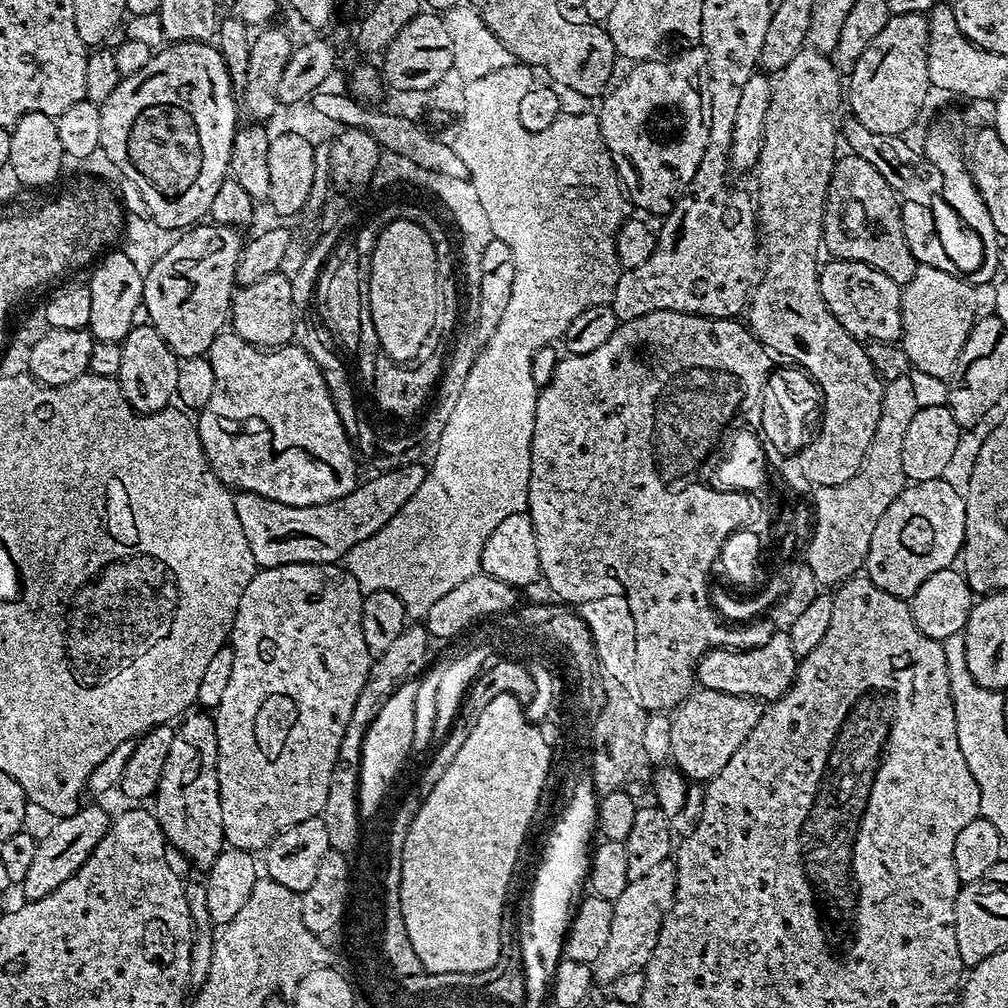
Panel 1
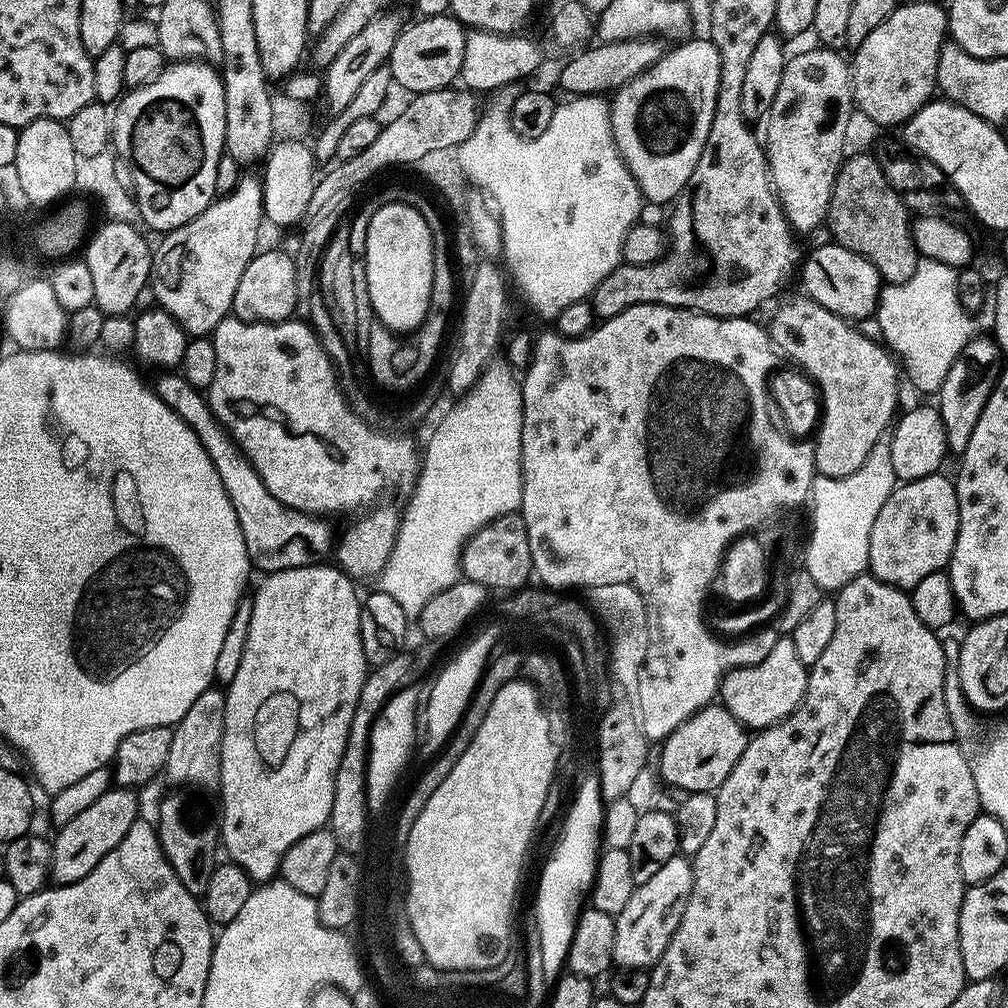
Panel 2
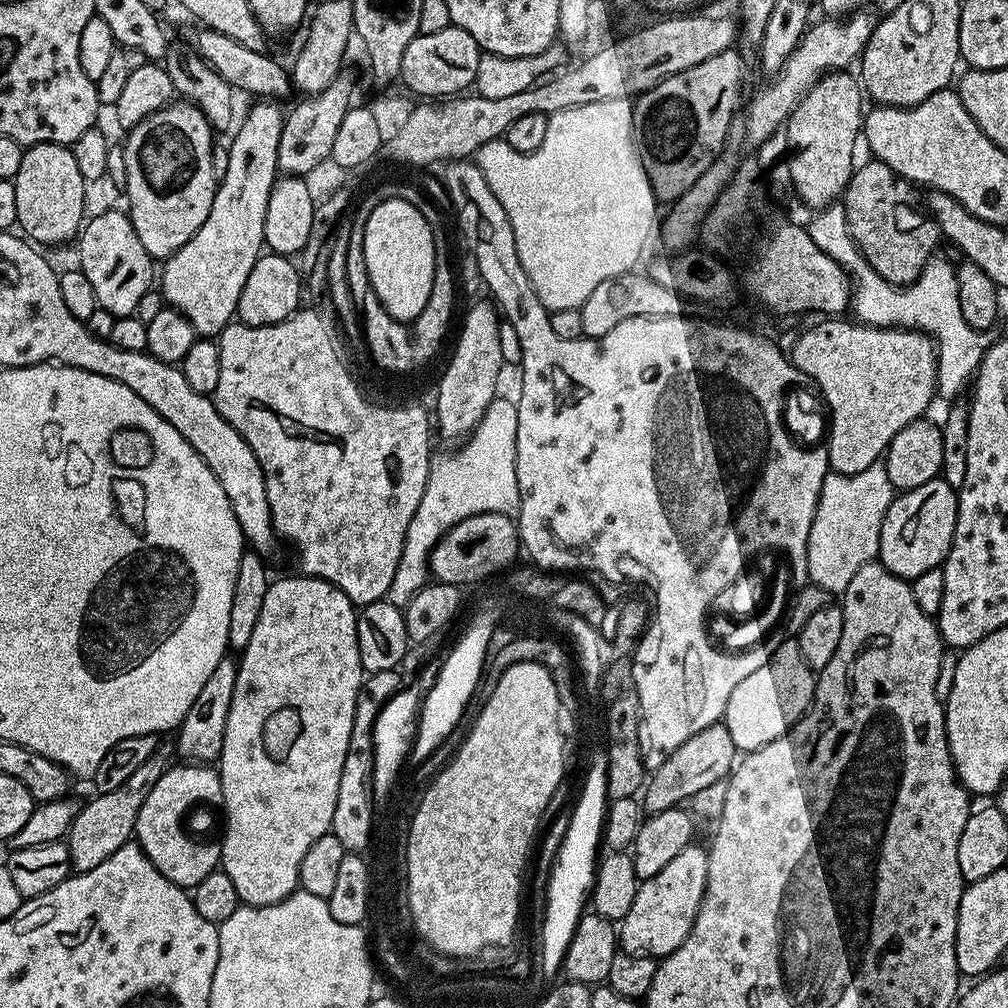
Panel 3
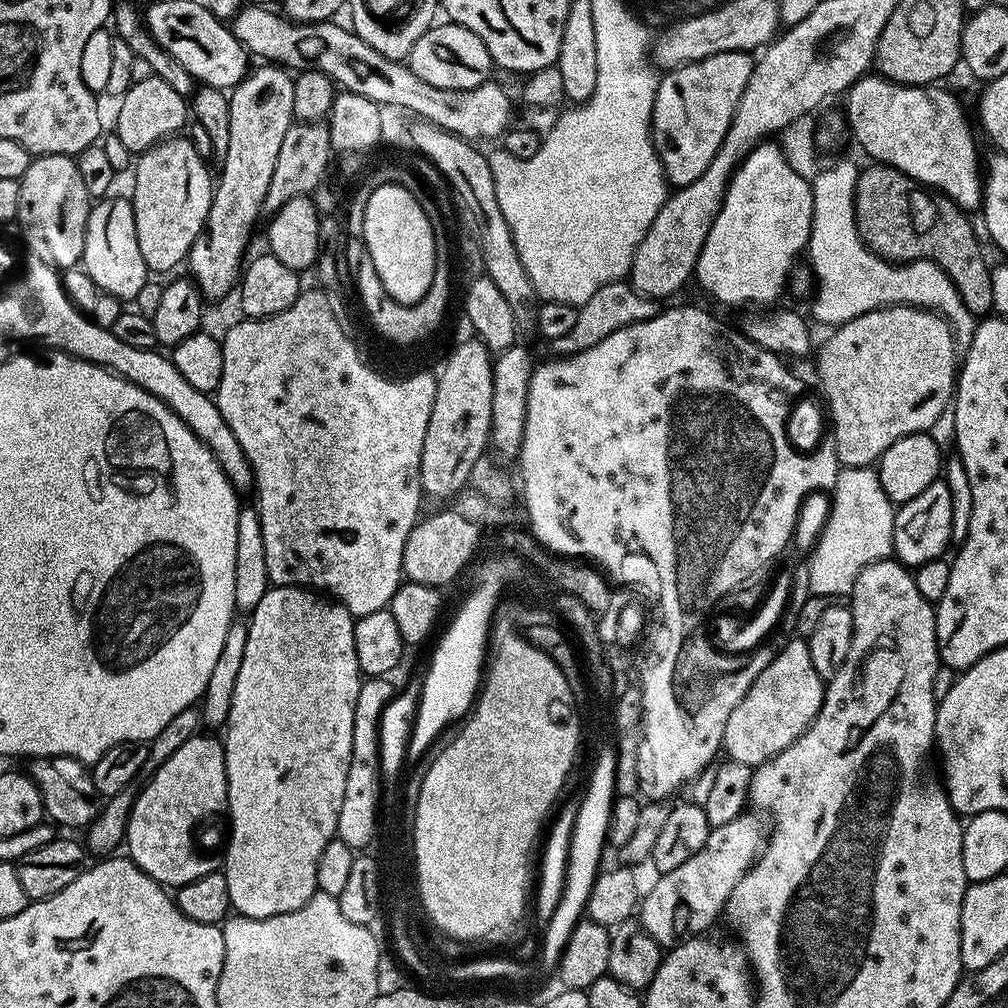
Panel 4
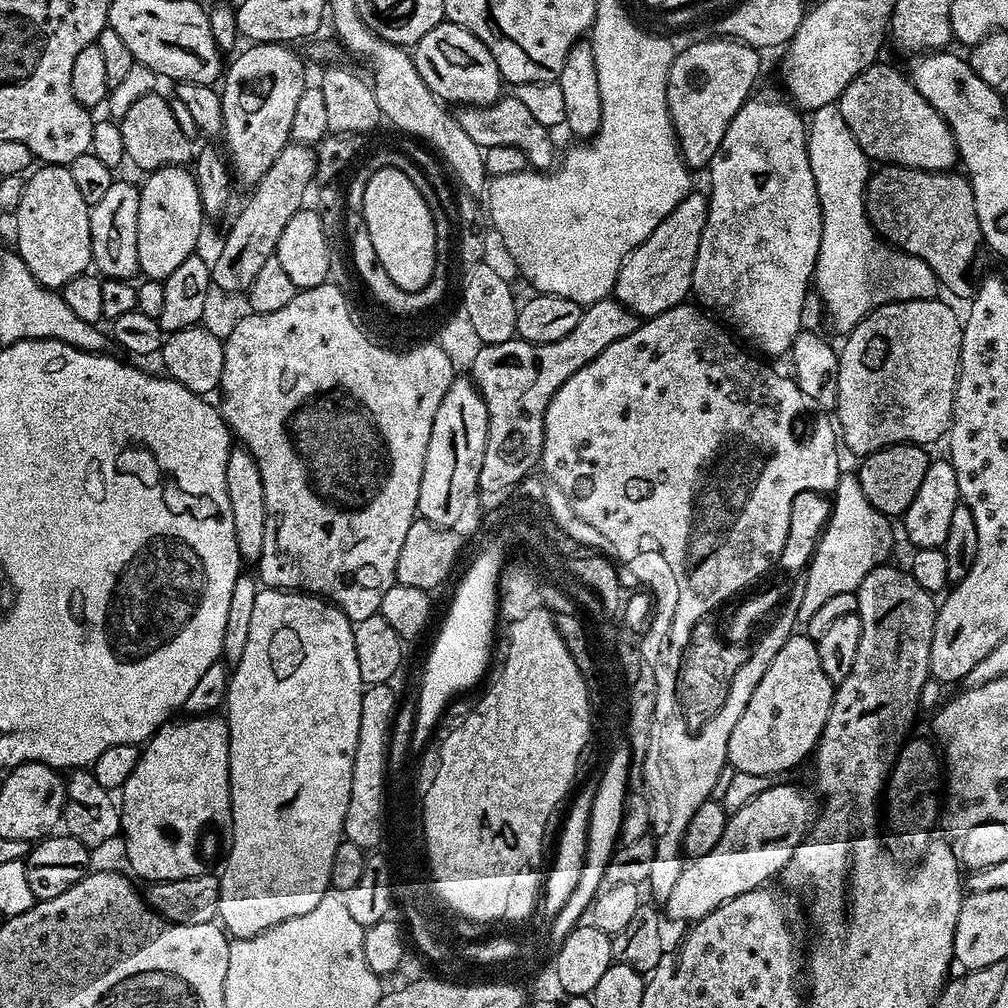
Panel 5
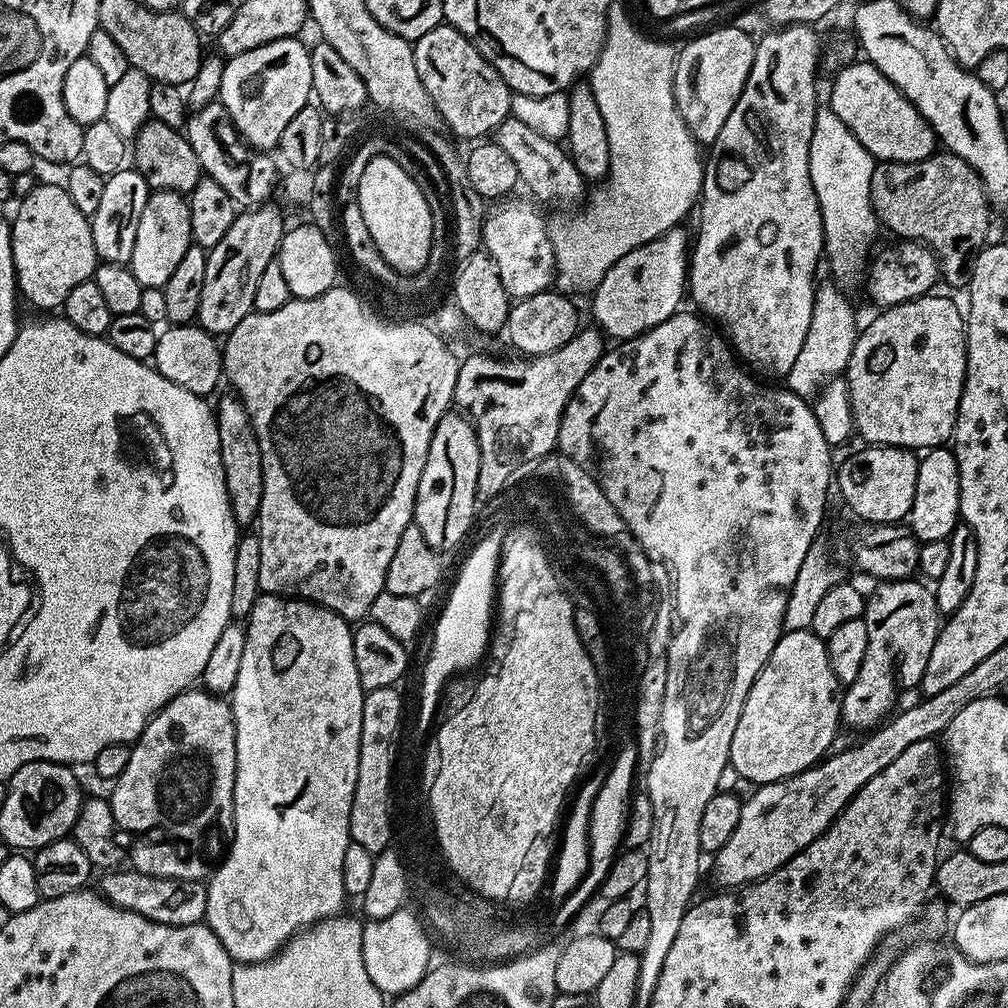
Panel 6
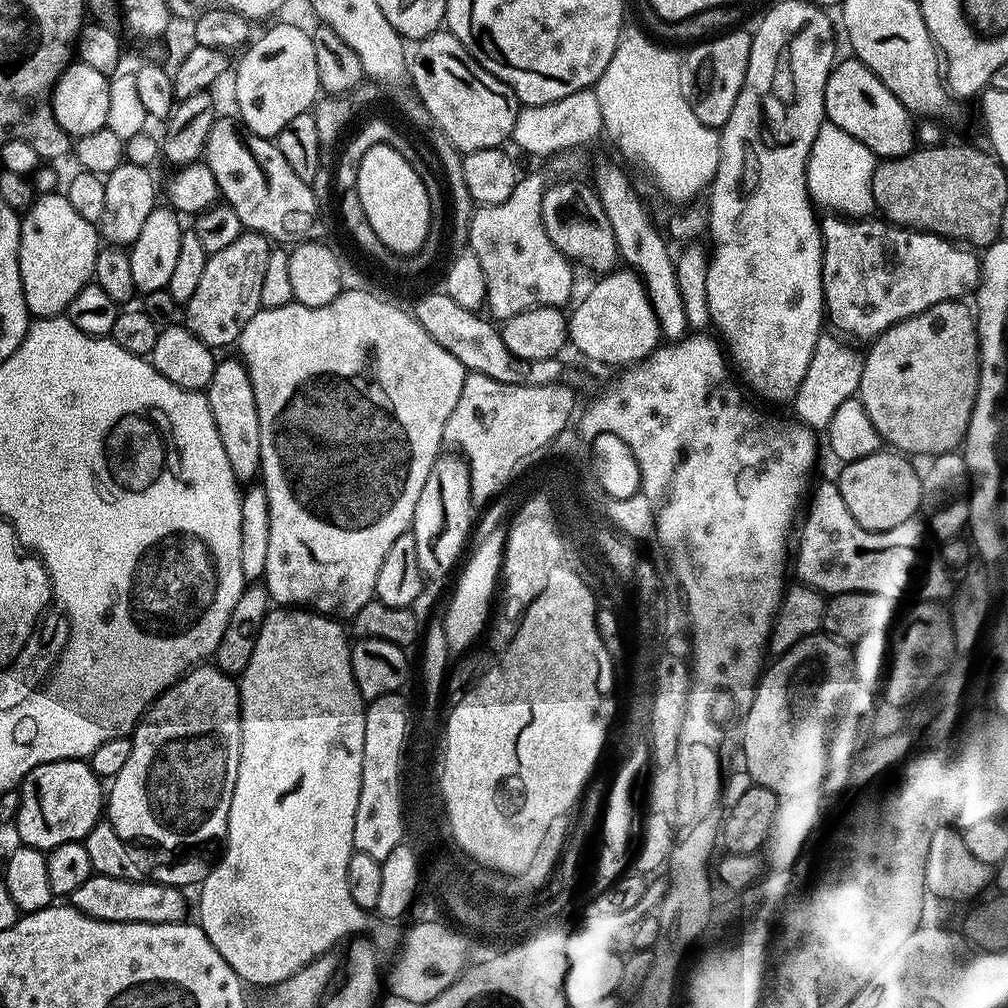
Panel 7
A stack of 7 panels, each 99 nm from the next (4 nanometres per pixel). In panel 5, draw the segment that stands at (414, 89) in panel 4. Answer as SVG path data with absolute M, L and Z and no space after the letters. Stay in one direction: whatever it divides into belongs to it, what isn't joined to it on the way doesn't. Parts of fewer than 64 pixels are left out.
M514 94L501 95L493 104L464 106L455 113L456 121L470 134L470 139L478 142L480 148L494 146L514 146L514 150L522 150L529 165L536 170L548 170L557 163L556 144L552 141L553 133L542 122L537 122L522 102Z

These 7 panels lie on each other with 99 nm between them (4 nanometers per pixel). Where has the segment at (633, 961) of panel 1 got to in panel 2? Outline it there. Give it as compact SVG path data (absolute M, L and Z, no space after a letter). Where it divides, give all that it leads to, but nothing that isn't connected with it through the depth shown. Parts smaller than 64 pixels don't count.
M674 855L652 871L656 872L637 883L636 889L630 894L630 902L626 902L626 906L622 906L622 910L614 916L617 949L625 948L636 956L648 956L651 952L656 954L661 951L662 937L669 927L668 915L672 911L675 913L678 905L688 900L692 893L692 861L687 855Z

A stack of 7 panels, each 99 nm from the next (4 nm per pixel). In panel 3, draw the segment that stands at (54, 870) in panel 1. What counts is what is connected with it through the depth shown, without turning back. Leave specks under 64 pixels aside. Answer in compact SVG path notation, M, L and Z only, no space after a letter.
M157 743L156 753L146 758L146 762L142 762L142 766L138 766L138 770L134 770L126 782L122 782L122 786L93 795L93 800L77 811L66 837L68 853L72 856L72 866L76 872L88 872L133 839L138 810L142 810L142 802L146 802L146 794L154 790L154 782L158 782L158 778L162 778L164 771L173 763L174 748L171 743L168 744Z

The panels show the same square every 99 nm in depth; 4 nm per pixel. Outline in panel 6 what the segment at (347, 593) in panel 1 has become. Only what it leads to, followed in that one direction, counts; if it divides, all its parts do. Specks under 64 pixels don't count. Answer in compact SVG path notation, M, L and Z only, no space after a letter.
M261 594L254 602L252 613L246 618L246 627L246 651L242 654L238 682L230 693L232 716L236 720L234 834L224 859L207 881L208 897L204 920L233 961L254 964L271 959L297 933L345 911L342 858L350 842L350 806L354 802L354 786L358 782L358 746L362 738L362 702L365 691L358 678L358 666L354 666L353 625L343 620L337 612L299 598Z

